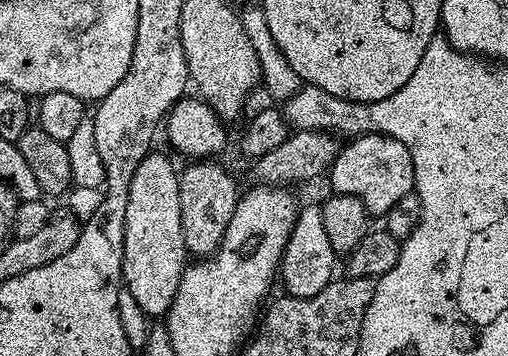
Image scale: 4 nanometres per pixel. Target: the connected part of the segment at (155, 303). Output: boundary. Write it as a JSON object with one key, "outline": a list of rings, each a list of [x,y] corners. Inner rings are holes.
{"outline":[[[152,150],[136,166],[128,190],[122,282],[134,304],[150,318],[162,318],[170,311],[180,286],[182,271],[188,267],[188,253],[180,222],[180,172],[166,156]]]}

